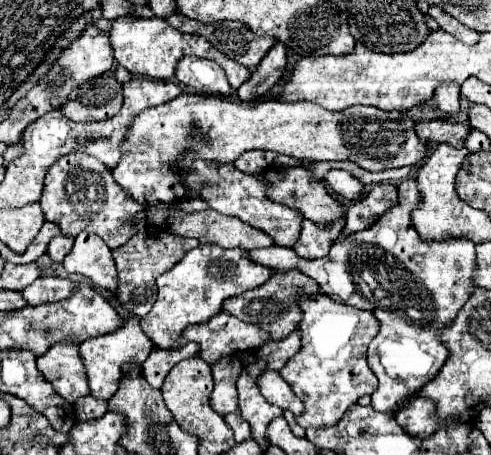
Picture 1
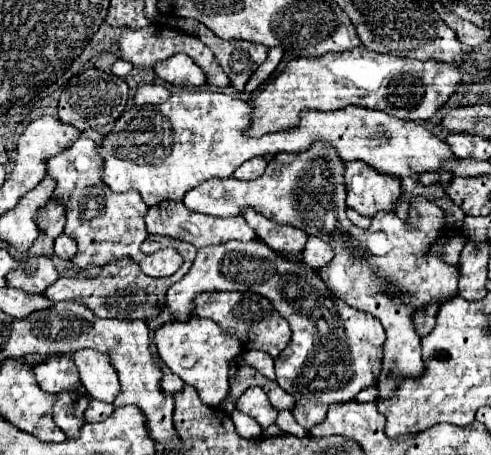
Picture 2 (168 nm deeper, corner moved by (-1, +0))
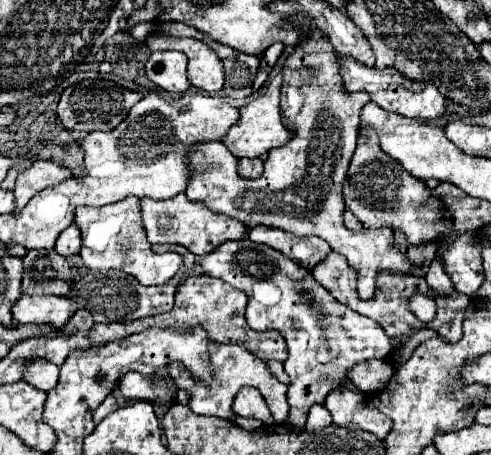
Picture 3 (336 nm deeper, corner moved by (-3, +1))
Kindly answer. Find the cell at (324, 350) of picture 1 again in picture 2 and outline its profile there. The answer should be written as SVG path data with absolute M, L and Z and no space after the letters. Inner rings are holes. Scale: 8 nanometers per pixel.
M227 241L223 245L203 247L189 273L173 283L165 295L165 309L173 321L189 321L195 309L195 297L211 291L225 291L225 277L237 277L237 289L259 289L273 307L289 321L293 329L291 343L275 359L277 383L297 399L293 417L303 429L311 429L327 415L329 405L353 401L355 395L377 383L381 373L381 345L385 341L383 325L369 313L345 305L327 295L327 285L309 267L289 263L263 241ZM259 277L259 281L257 281Z

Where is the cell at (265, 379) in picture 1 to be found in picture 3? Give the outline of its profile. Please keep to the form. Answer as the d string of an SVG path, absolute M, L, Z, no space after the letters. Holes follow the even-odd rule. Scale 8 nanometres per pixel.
M213 342L209 344L209 360L211 360L211 368L213 368L213 380L209 384L203 384L201 380L193 380L191 372L175 362L169 366L169 376L173 378L175 386L179 390L185 390L189 394L189 408L197 414L209 414L209 416L219 416L223 420L233 420L233 412L231 412L231 404L233 404L233 398L237 394L237 390L241 386L255 386L261 396L265 398L269 410L271 410L271 416L273 416L273 422L275 424L283 424L287 420L287 414L289 414L289 404L287 404L287 386L281 384L267 368L267 362L257 358L255 354L251 354L247 348L243 346L235 346L235 344L219 344L219 342Z

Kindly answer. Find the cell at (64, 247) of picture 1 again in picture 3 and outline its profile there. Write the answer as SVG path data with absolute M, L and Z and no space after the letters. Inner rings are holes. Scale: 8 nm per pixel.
M71 224L59 238L57 238L57 246L55 250L61 254L61 256L73 256L73 254L79 254L81 250L81 232L75 224Z

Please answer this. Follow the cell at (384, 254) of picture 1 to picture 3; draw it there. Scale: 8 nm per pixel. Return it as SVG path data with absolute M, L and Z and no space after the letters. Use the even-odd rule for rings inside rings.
M317 28L303 36L303 42L297 44L293 54L285 60L283 68L285 70L283 70L283 88L281 88L281 114L293 138L285 146L273 148L269 152L269 158L265 162L265 172L255 180L243 180L237 176L235 158L221 142L197 144L187 156L187 162L191 164L189 182L187 182L187 198L205 202L207 208L211 208L213 212L235 216L247 228L277 224L279 230L289 230L289 232L297 230L301 234L313 234L327 240L331 244L331 250L337 254L343 254L347 262L351 264L351 268L359 272L359 284L357 284L359 298L369 300L369 296L375 294L375 278L379 270L389 270L389 272L411 270L409 260L397 248L393 248L393 230L379 228L379 230L351 232L343 224L343 210L345 210L343 180L347 176L347 168L357 146L361 108L369 102L369 96L367 92L351 94L345 90L343 80L339 76L339 56L329 44L327 36Z

